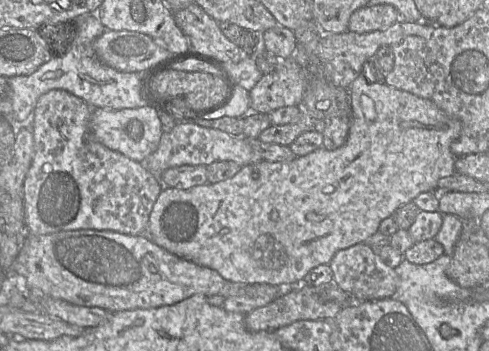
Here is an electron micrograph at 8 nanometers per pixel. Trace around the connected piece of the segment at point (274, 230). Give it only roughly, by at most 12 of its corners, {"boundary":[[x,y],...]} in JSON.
{"boundary":[[360,74],[346,143],[163,188],[148,237],[303,282],[455,174],[462,123]]}

